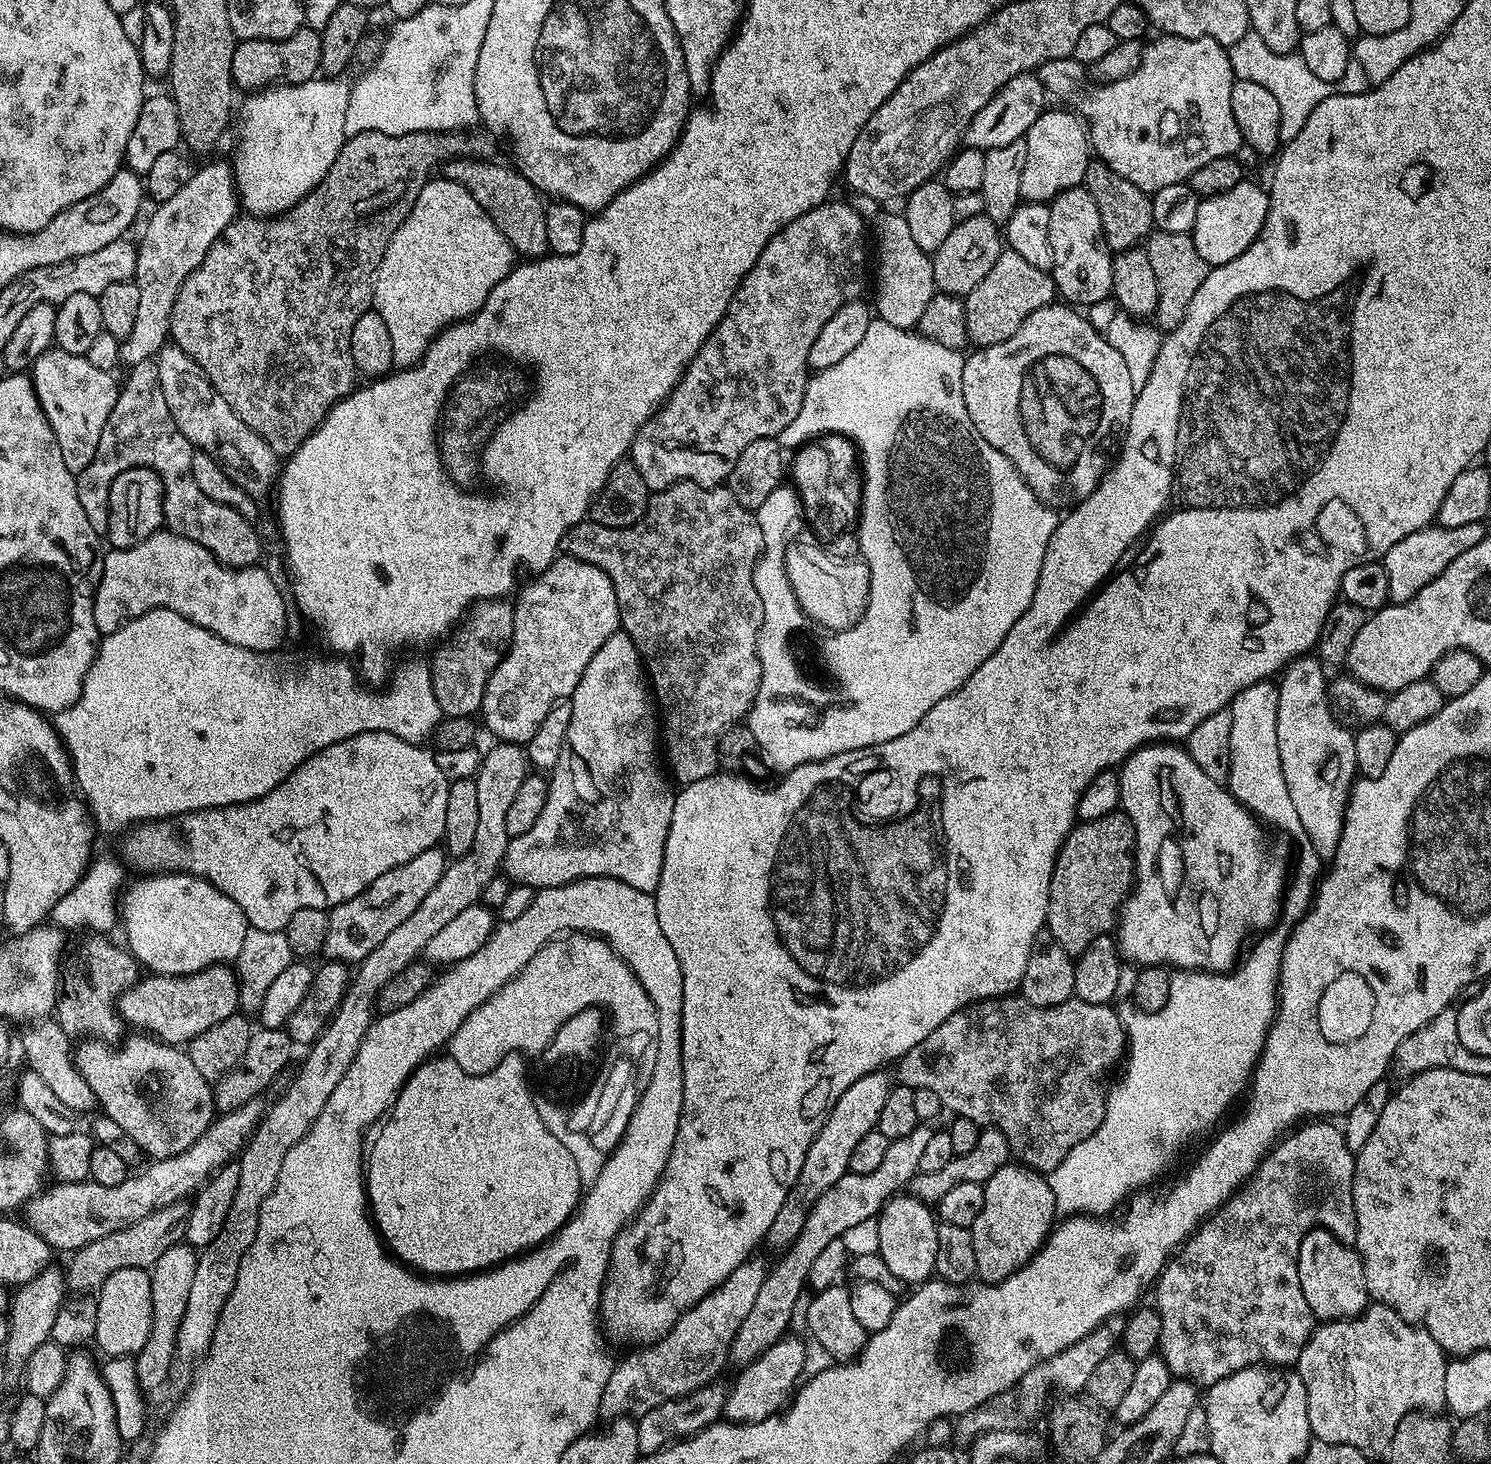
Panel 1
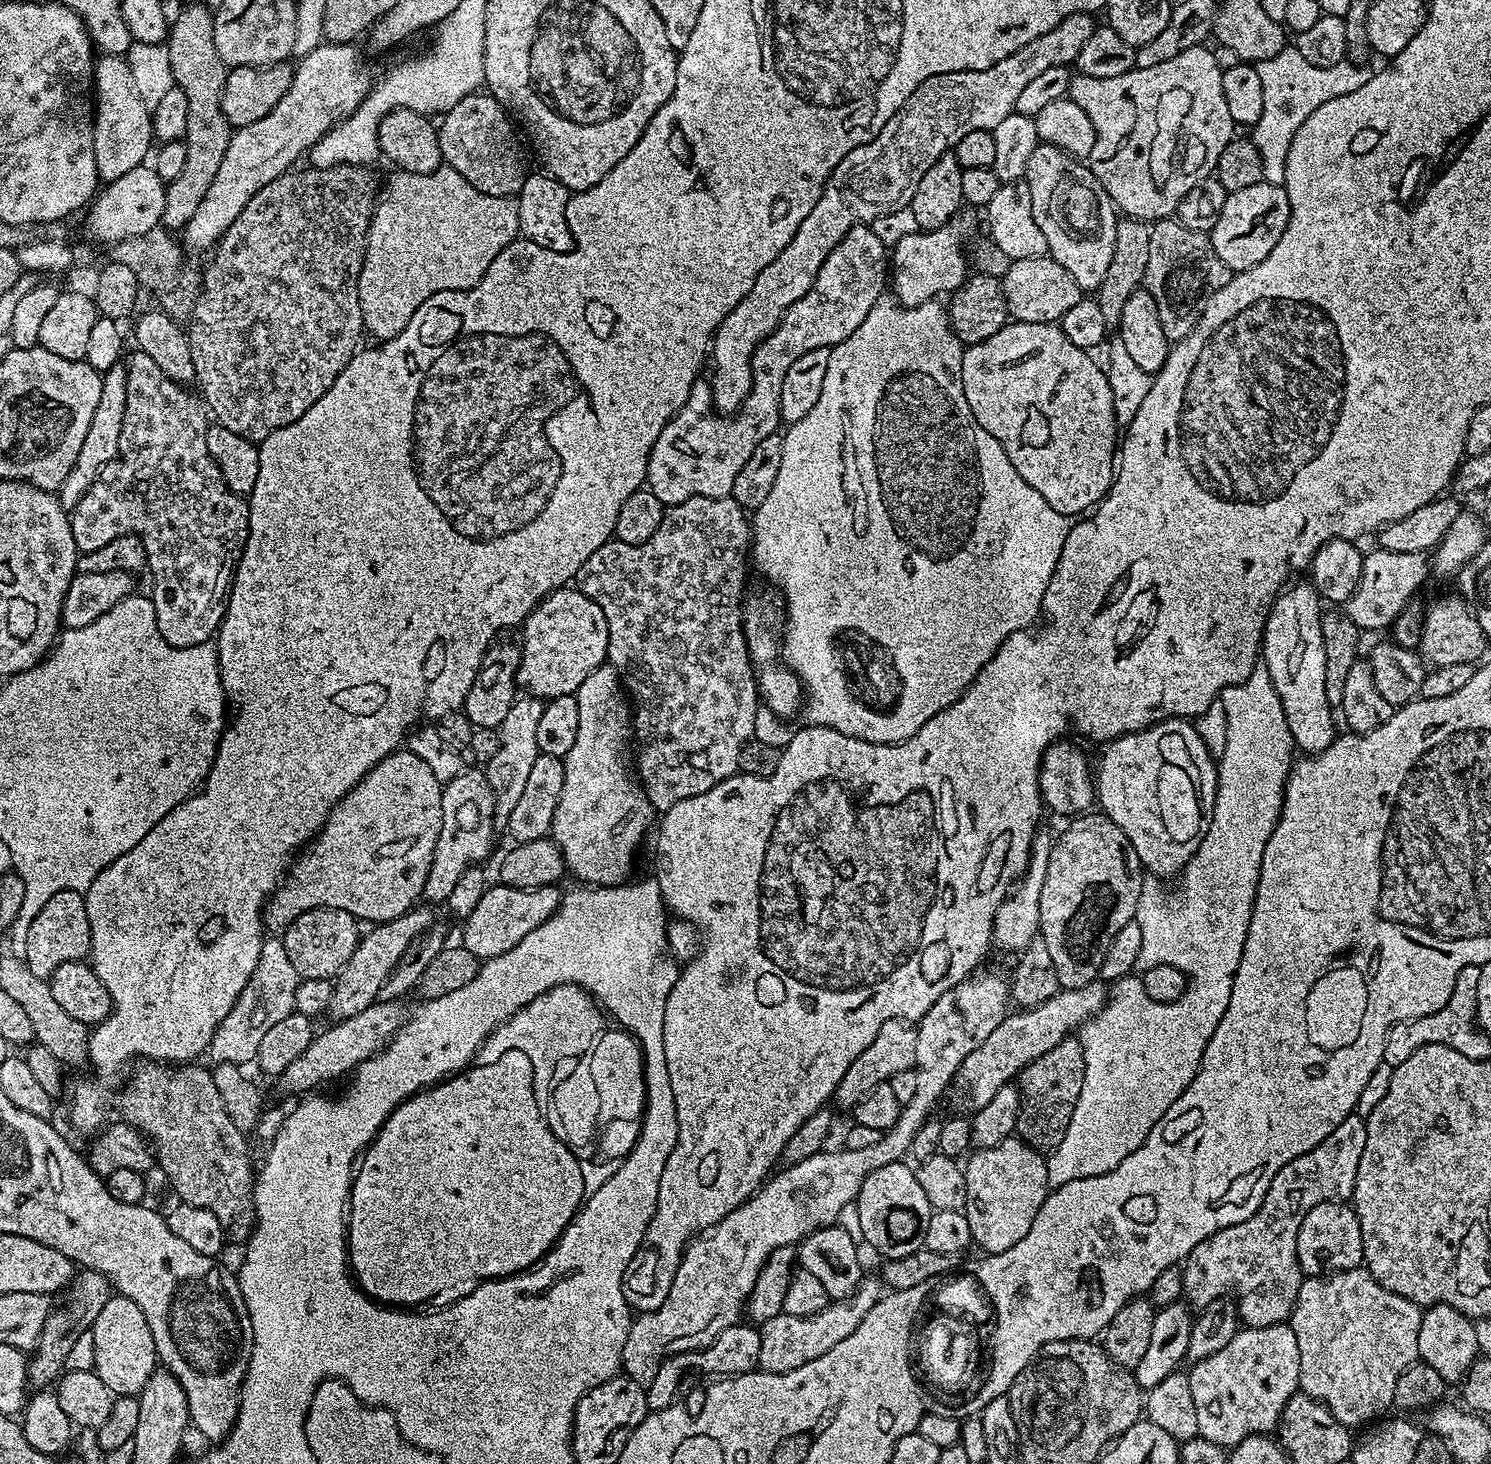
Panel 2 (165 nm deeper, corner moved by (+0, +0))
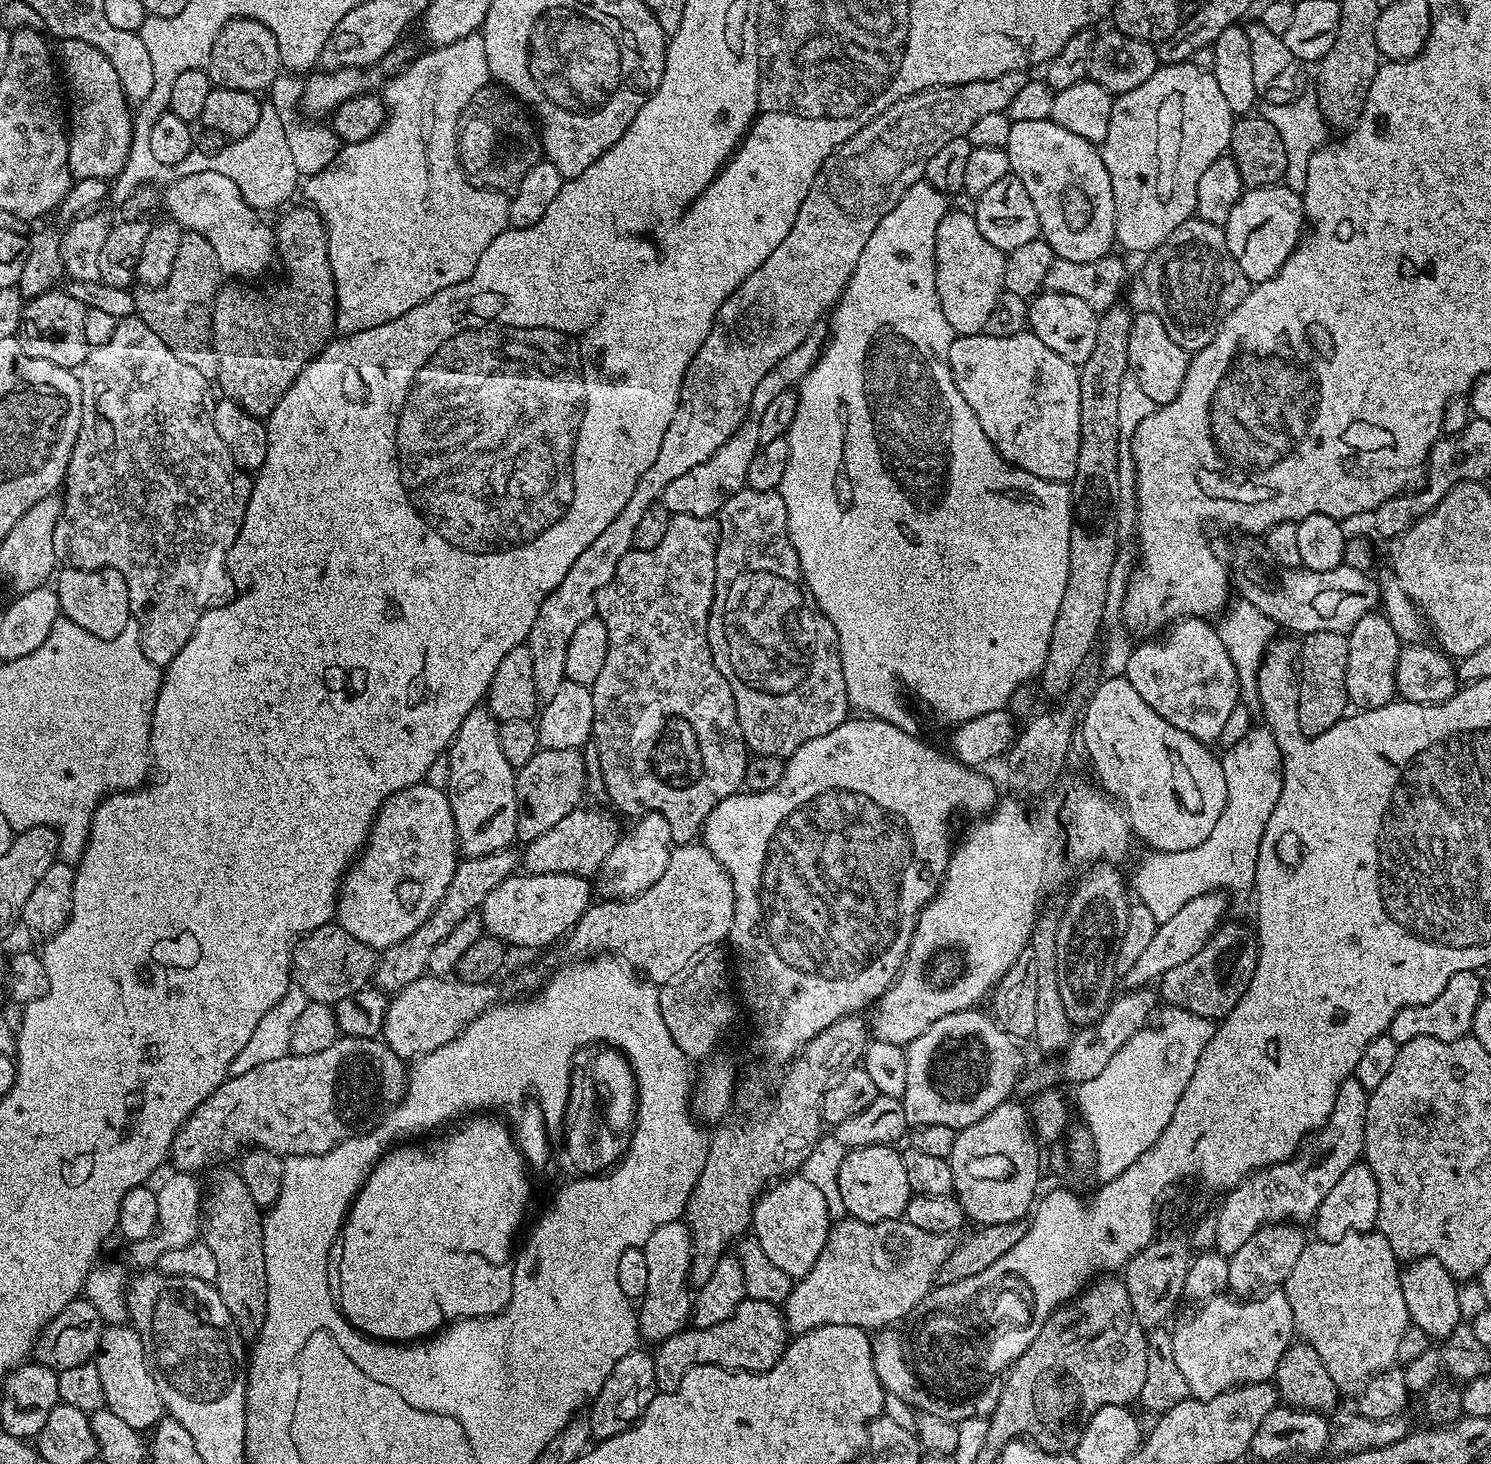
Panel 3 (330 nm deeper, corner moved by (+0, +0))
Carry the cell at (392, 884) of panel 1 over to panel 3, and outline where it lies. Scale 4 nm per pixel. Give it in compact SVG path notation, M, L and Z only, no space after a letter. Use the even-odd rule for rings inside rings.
M477 706L466 714L446 753L446 791L454 814L456 842L465 857L486 856L509 847L516 840L518 822L517 769L506 762L498 743L499 723L487 707Z

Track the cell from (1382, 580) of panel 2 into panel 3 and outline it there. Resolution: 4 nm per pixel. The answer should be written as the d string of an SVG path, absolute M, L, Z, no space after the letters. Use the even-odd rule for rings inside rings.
M1236 552L1230 560L1230 584L1236 588L1239 599L1250 602L1266 614L1281 629L1307 634L1318 630L1334 630L1345 634L1367 612L1380 603L1377 581L1367 571L1360 571L1342 563L1334 570L1315 572L1306 567L1281 567L1272 576L1273 565L1267 559L1259 560L1252 552Z

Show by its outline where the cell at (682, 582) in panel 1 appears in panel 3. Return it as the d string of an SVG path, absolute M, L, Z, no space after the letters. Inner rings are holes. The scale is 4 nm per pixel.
M675 513L668 521L668 529L662 542L650 550L637 548L628 552L622 562L618 562L618 570L614 570L614 578L606 582L596 592L596 615L600 617L602 626L606 626L608 649L606 662L598 673L598 678L590 687L594 698L594 751L600 757L600 774L603 791L608 791L610 799L616 803L617 813L625 812L631 818L639 818L644 813L657 811L665 816L670 824L670 834L677 845L693 843L701 835L706 818L722 798L730 798L741 791L746 766L750 759L748 748L742 738L742 730L738 724L738 714L734 706L734 694L726 682L726 678L712 661L708 645L708 615L714 602L716 589L716 555L720 541L720 521L716 516L695 516L694 514Z

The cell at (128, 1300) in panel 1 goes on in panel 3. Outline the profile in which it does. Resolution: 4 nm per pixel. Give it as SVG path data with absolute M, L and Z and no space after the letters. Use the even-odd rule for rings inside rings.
M131 1323L109 1324L105 1327L100 1339L100 1350L95 1357L94 1363L98 1366L98 1375L102 1377L102 1390L104 1391L104 1403L122 1422L126 1422L137 1430L155 1429L159 1420L165 1415L164 1403L158 1394L158 1386L152 1377L152 1370L149 1361L146 1359L144 1343L142 1338L136 1333L136 1329Z

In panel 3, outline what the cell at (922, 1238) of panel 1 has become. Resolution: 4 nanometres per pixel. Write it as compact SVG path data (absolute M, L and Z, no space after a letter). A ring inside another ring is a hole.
M887 1144L845 1151L842 1166L838 1166L838 1190L842 1190L844 1210L851 1219L880 1226L883 1220L896 1222L903 1217L914 1193L906 1179L904 1157L896 1151Z

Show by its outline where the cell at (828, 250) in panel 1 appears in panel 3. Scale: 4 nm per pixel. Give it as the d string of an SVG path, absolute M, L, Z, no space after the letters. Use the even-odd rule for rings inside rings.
M819 334L807 336L802 342L802 346L798 346L798 350L792 350L786 358L782 358L768 371L766 378L762 378L762 382L758 382L758 386L754 390L752 405L748 408L746 419L740 423L739 430L707 462L694 466L694 470L682 474L682 478L674 478L674 482L670 482L670 486L666 486L662 503L669 513L716 516L726 500L745 487L750 462L754 462L754 454L761 445L759 420L762 418L762 414L778 394L782 394L785 389L799 385L800 381L804 379L804 375L816 365L816 359L820 356L825 343L823 335L821 337Z

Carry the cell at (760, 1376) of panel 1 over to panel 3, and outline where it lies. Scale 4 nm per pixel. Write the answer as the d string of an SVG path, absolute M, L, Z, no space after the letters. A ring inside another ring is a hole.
M840 1218L833 1223L818 1262L814 1262L811 1270L793 1283L790 1294L784 1299L782 1311L789 1333L803 1334L824 1324L849 1324L865 1330L879 1330L899 1325L903 1316L904 1319L911 1317L918 1302L922 1302L922 1298L932 1291L942 1262L946 1262L952 1252L954 1240L951 1235L930 1234L907 1222L897 1223L893 1228L896 1229L883 1240L876 1233L879 1231L875 1224L851 1218Z

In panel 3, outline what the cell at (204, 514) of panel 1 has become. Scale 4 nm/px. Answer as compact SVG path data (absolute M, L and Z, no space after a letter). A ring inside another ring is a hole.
M136 314L119 317L110 342L88 349L86 358L78 369L78 375L82 386L82 422L76 439L76 451L70 454L68 474L64 477L63 487L68 488L68 493L63 493L62 514L58 518L58 526L54 526L54 554L65 568L118 570L128 587L128 610L131 619L140 627L142 654L146 654L150 662L167 666L176 657L178 650L182 650L182 646L190 642L202 614L208 611L213 601L220 598L215 596L229 591L228 551L230 546L234 546L234 538L238 538L238 530L244 521L246 506L252 493L253 477L237 466L234 458L230 458L226 442L222 442L222 438L218 438L218 430L214 430L217 397L212 396L213 381L204 377L194 366L182 362Z

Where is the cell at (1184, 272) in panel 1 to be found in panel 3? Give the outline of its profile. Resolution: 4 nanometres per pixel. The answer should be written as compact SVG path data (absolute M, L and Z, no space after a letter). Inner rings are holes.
M1193 218L1182 222L1162 246L1147 253L1144 264L1144 288L1148 291L1147 307L1158 318L1162 318L1162 326L1166 326L1166 334L1182 346L1189 354L1195 354L1203 350L1214 338L1214 334L1220 329L1220 324L1246 298L1250 282L1246 274L1238 266L1238 262L1230 254L1226 246L1226 238L1221 225L1211 224L1199 218Z

